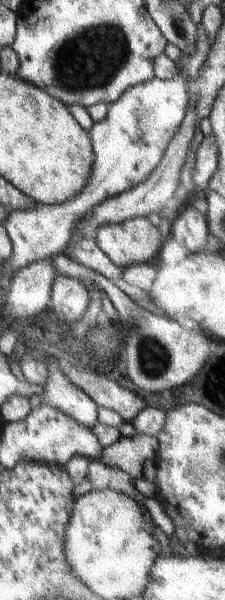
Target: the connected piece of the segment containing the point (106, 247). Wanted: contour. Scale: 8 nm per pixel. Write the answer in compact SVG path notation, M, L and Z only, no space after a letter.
M132 218L99 227L94 240L110 261L122 269L148 263L165 242L149 218Z

